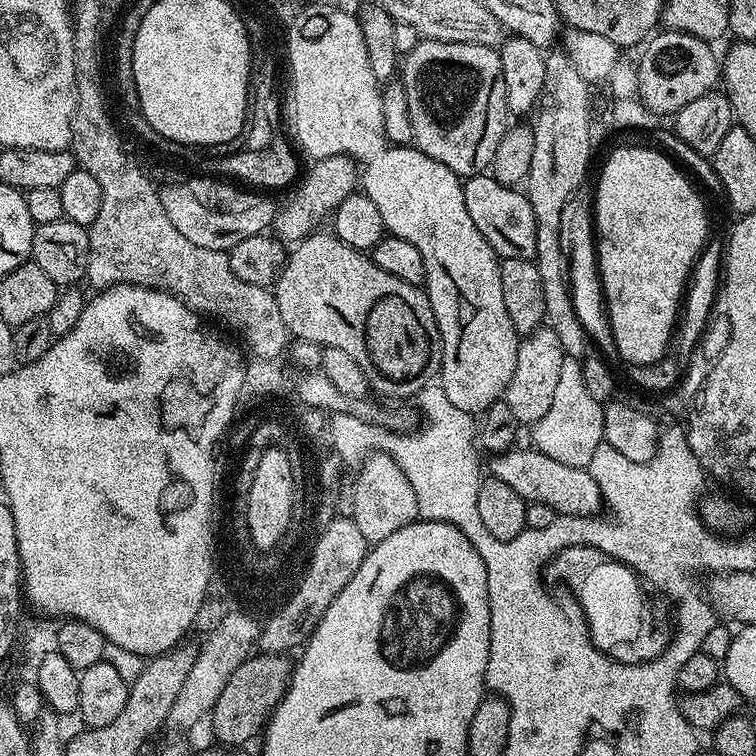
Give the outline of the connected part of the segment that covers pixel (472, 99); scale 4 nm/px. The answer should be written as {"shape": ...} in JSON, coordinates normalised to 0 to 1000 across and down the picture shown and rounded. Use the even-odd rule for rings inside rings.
{"shape":[[[557,52],[556,58],[533,75],[532,104],[537,114],[537,135],[542,135],[549,194],[569,209],[585,214],[585,220],[595,220],[595,225],[601,225],[610,235],[636,231],[649,218],[659,198],[659,188],[664,188],[664,177],[675,167],[669,108],[664,103],[660,67],[611,56]]]}

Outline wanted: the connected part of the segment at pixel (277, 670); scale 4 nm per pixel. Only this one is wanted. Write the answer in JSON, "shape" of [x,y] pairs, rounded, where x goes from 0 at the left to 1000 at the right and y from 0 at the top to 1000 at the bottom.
{"shape":[[[335,865],[325,876],[320,876],[320,881],[304,892],[304,902],[299,902],[294,918],[288,918],[288,929],[280,935],[278,959],[280,958],[280,968],[286,972],[284,983],[308,987],[307,984],[328,984],[337,974],[340,978],[354,962],[356,947],[378,918],[386,899],[388,882],[388,874],[380,866]]]}

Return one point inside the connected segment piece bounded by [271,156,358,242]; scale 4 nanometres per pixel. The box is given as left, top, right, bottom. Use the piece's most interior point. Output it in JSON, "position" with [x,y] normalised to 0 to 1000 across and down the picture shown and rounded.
{"position":[437,239]}

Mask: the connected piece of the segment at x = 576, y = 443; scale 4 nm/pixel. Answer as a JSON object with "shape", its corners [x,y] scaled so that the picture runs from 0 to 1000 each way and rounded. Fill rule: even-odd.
{"shape":[[[746,471],[737,515],[728,540],[709,562],[705,562],[704,587],[724,604],[745,611],[749,616],[776,619],[786,598],[799,581],[799,545],[778,520],[772,509],[769,478],[759,471]]]}

